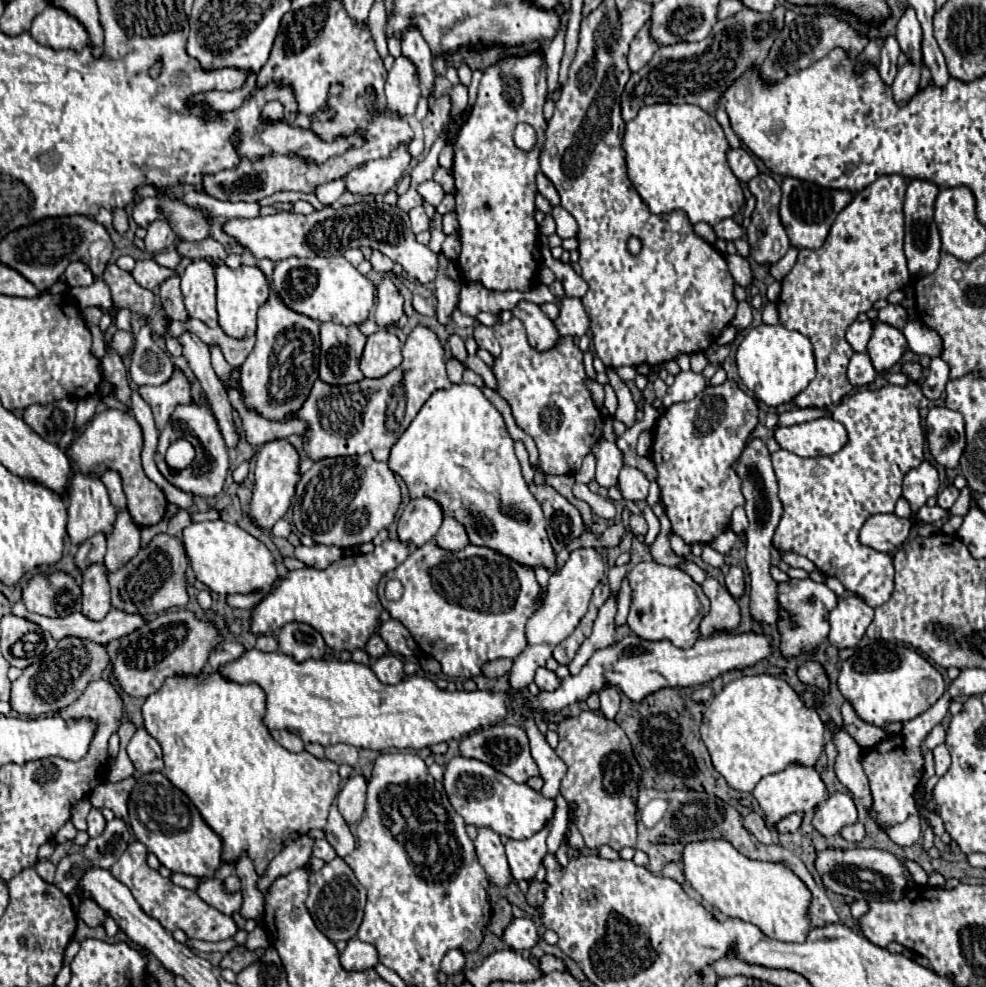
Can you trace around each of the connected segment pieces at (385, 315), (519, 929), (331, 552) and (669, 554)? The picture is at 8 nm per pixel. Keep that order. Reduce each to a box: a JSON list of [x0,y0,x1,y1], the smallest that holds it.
[[376,277,404,327],[502,917,540,951],[294,545,342,569],[650,515,682,567]]

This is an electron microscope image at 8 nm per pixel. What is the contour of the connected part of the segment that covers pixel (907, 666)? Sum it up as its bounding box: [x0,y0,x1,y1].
[838,641,944,729]

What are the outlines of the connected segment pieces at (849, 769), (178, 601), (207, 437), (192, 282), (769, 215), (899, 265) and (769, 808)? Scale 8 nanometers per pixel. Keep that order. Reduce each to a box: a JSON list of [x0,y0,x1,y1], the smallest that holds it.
[[834,729,872,813],[108,533,188,615],[156,397,228,497],[180,261,218,327],[746,173,790,265],[778,175,910,407],[752,765,826,827]]

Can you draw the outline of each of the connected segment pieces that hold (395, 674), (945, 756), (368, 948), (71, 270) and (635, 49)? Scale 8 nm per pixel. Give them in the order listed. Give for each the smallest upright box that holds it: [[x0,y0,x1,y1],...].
[[370,653,404,683],[934,745,950,777],[340,937,378,971],[64,261,94,287],[628,23,658,71]]

